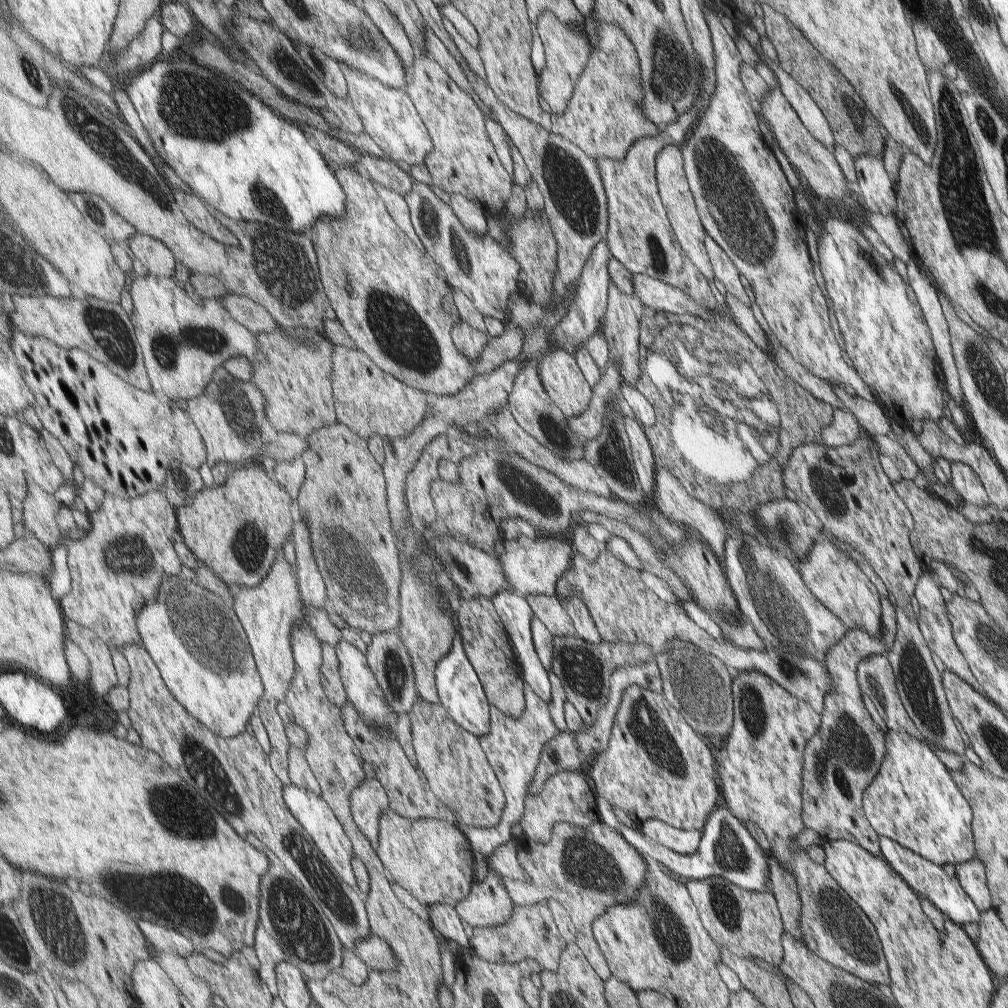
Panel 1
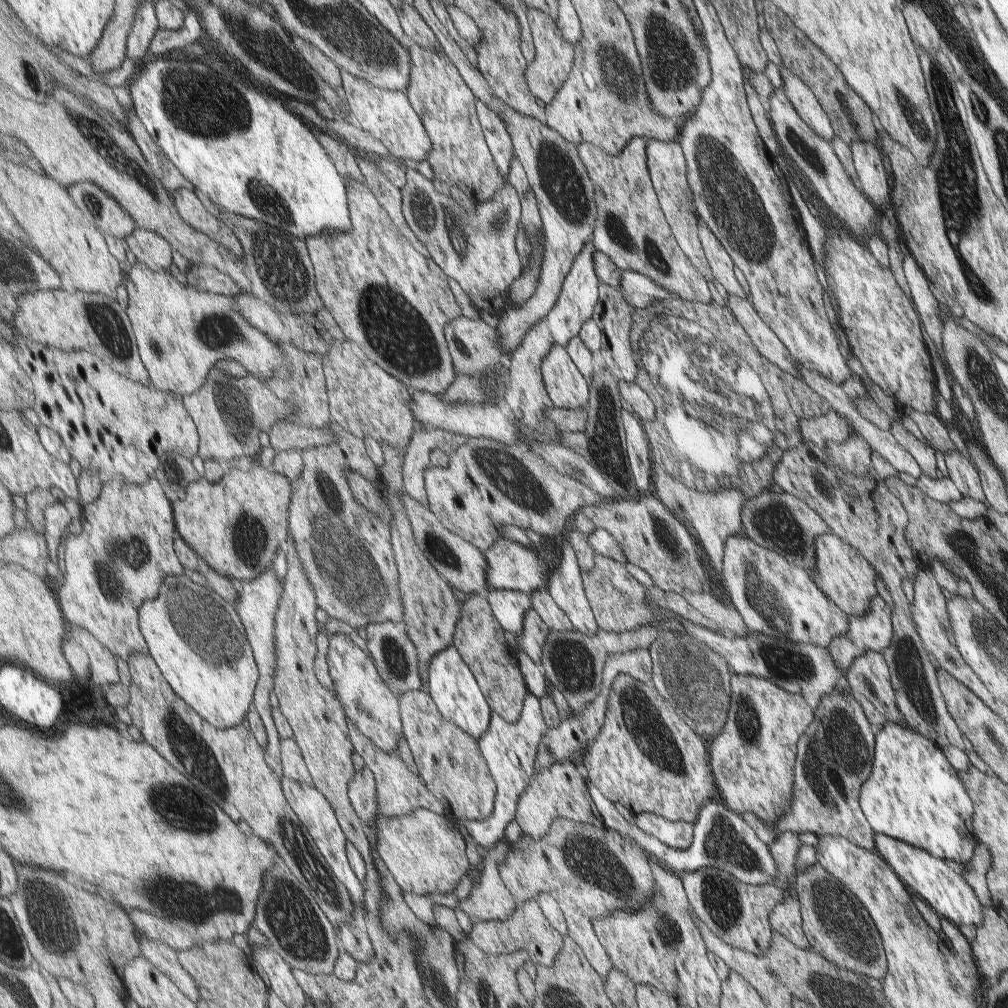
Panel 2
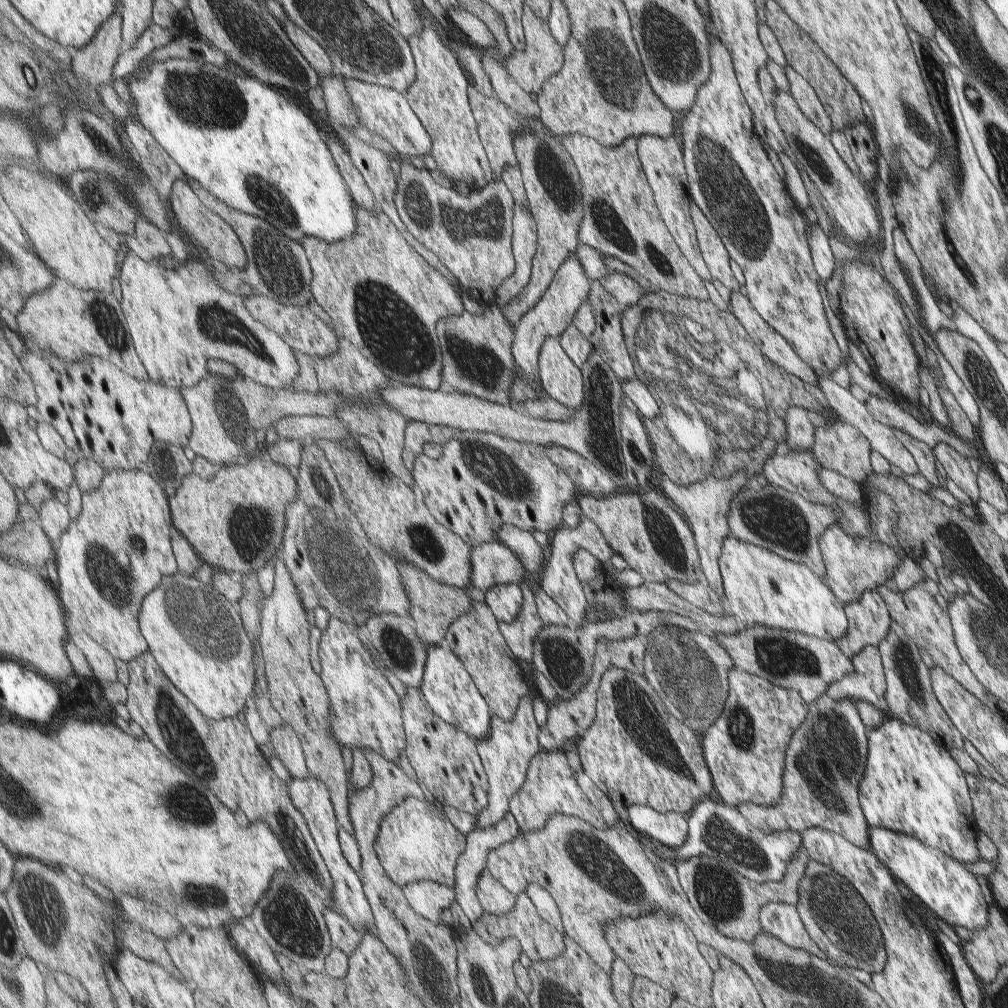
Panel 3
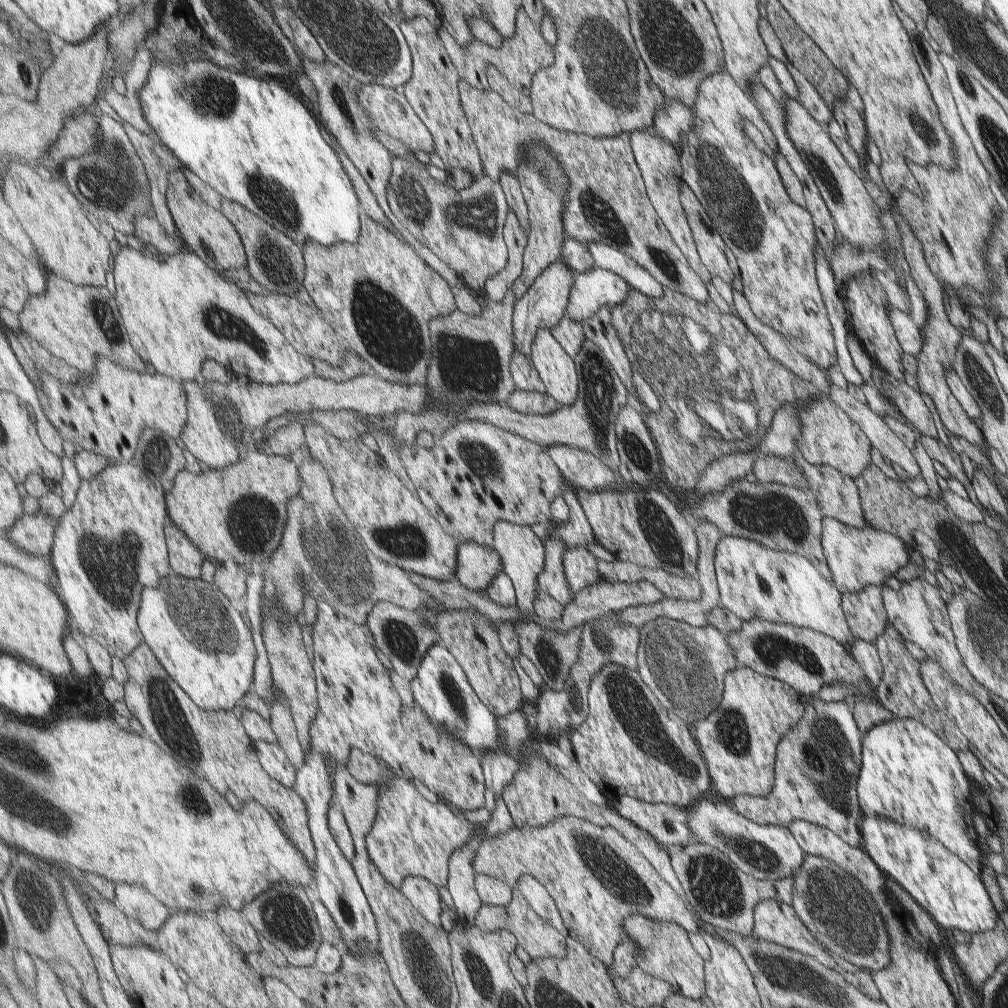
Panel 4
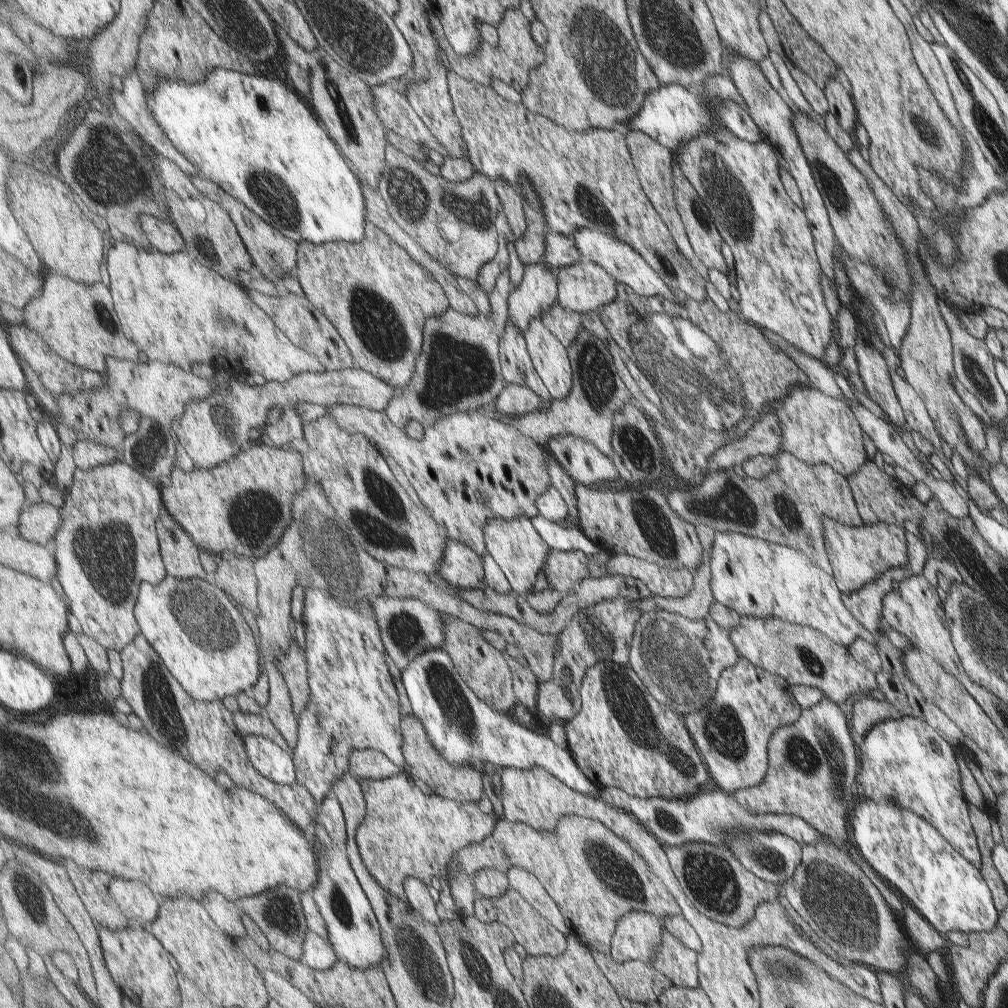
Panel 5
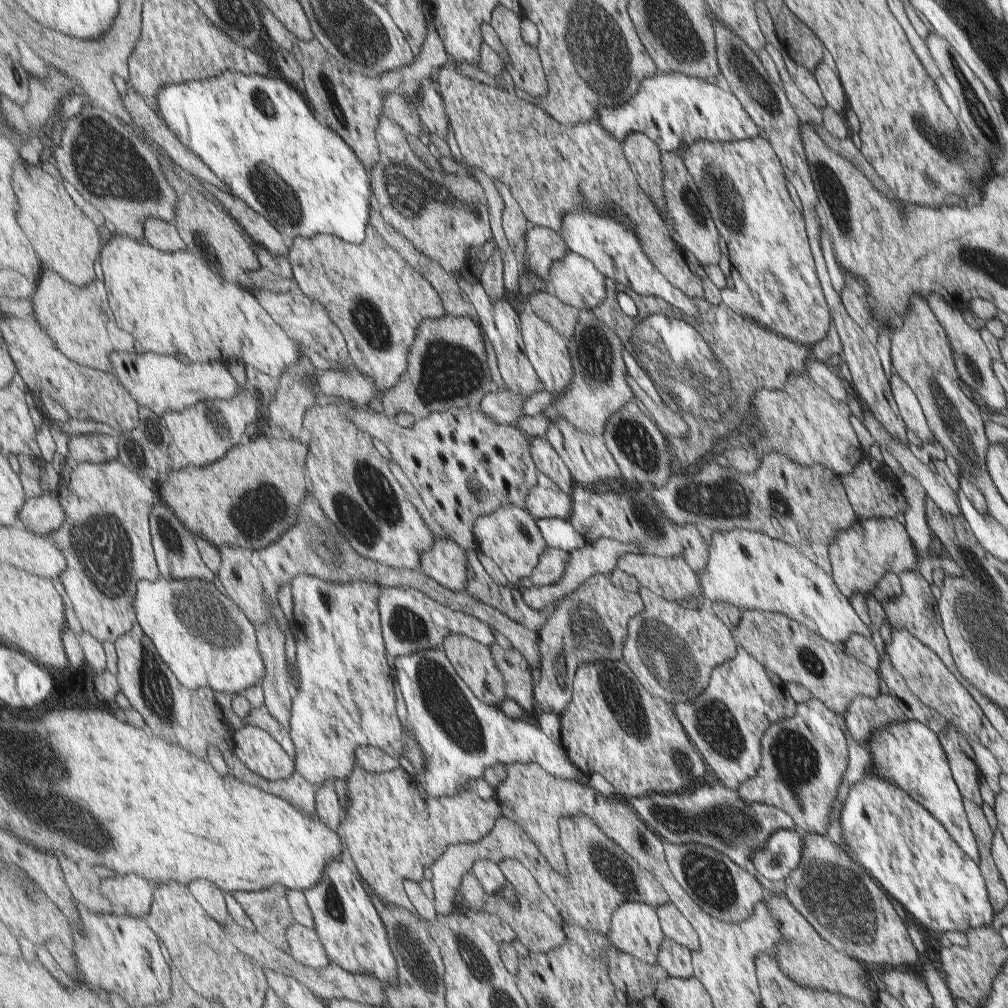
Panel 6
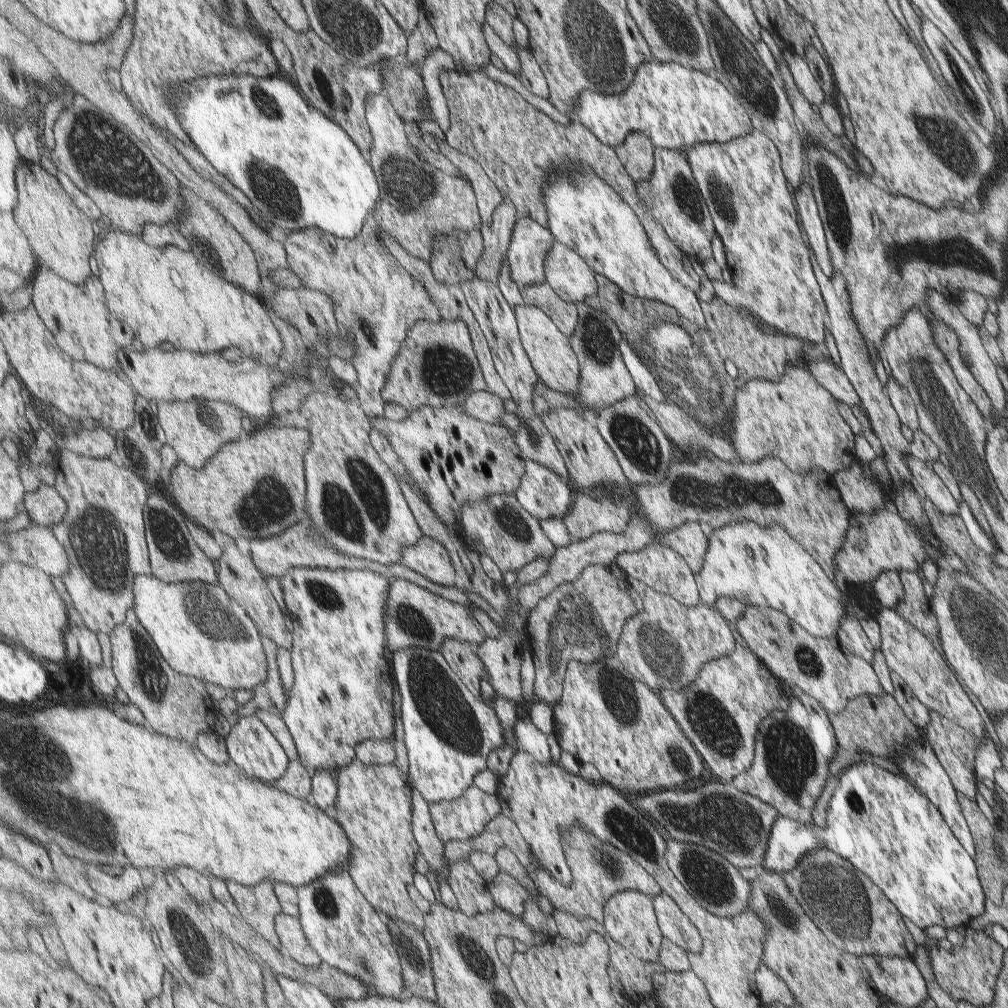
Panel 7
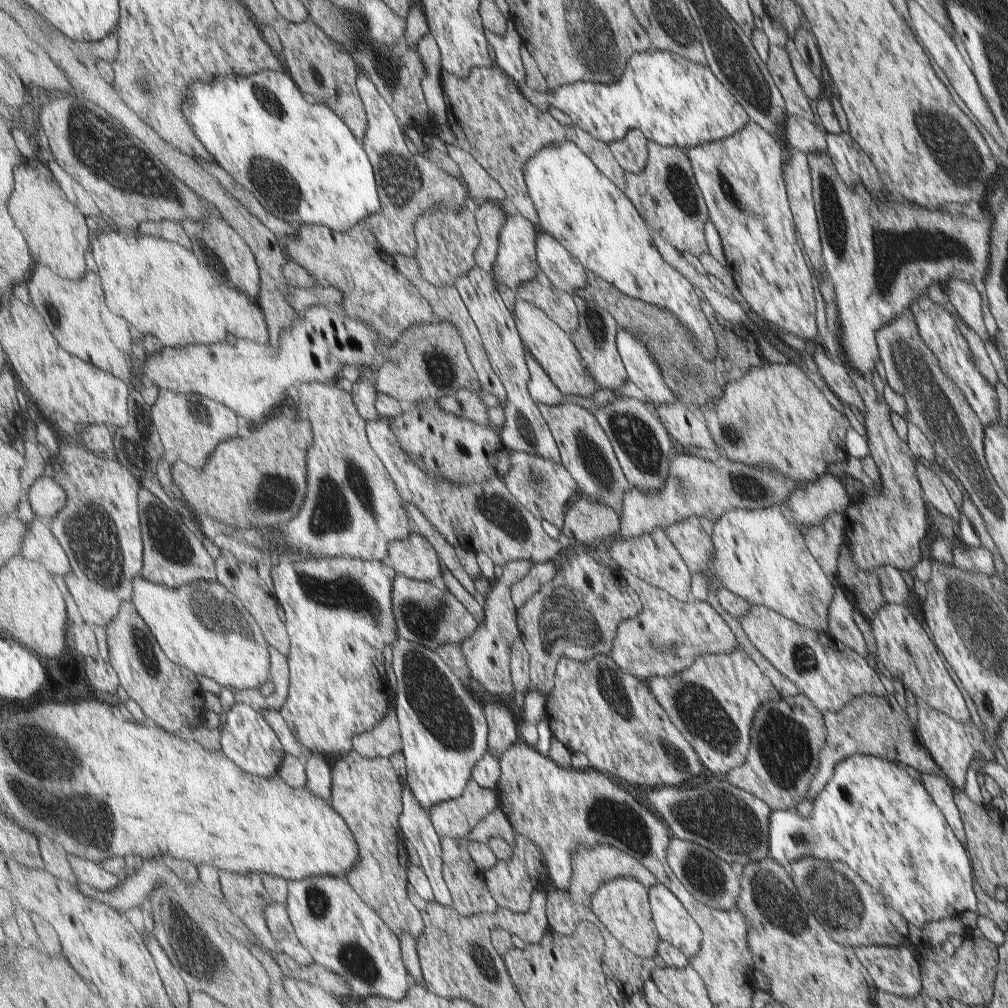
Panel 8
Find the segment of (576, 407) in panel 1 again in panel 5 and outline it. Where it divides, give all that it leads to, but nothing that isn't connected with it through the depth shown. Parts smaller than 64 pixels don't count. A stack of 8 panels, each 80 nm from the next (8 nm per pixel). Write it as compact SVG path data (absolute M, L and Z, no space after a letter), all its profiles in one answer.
M533 318L524 333L532 362L550 393L550 400L562 400L572 394L575 368L568 348L551 334L539 318Z

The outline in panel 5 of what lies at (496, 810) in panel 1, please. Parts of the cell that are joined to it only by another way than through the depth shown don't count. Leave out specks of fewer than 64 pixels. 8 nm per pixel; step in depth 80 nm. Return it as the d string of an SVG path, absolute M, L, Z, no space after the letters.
M411 713L406 715L402 723L404 731L404 756L408 765L408 772L415 778L421 779L425 785L428 785L432 793L444 798L457 800L457 802L479 802L483 798L483 792L486 792L483 782L483 772L479 772L475 766L453 766L449 764L439 750L435 748L433 740L425 732L421 720Z

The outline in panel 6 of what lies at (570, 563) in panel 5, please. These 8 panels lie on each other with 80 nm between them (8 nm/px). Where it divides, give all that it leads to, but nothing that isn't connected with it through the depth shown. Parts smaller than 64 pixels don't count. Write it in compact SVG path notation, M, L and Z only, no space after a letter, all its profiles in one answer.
M549 547L531 576L532 584L549 586L549 584L561 582L561 578L565 576L567 564L569 564L569 554L562 549Z

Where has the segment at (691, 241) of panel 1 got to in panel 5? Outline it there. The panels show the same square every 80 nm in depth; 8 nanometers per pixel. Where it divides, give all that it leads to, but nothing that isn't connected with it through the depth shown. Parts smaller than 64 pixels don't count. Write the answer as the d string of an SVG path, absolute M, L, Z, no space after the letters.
M637 130L624 132L624 138L627 140L627 148L632 158L633 167L639 175L640 187L643 188L644 194L651 200L652 206L659 212L660 218L666 224L668 230L672 234L672 239L676 242L679 252L687 260L688 264L703 280L707 280L707 270L705 266L697 259L697 256L691 250L691 246L685 236L683 224L679 220L679 214L675 210L675 202L673 202L673 174L671 174L671 162L674 160L675 153L667 151L661 144L657 144L655 140L651 140L649 136Z

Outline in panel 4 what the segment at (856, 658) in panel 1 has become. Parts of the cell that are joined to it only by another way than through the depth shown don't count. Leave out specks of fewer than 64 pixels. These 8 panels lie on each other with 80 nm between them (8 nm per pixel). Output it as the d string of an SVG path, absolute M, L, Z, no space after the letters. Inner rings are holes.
M873 584L865 586L864 589L855 593L843 593L840 595L840 605L843 607L845 616L847 616L849 630L852 631L854 641L857 639L871 643L879 641L880 635L884 633L887 626L880 586ZM817 697L809 699L801 721L781 738L781 758L777 758L777 786L772 786L772 792L767 797L741 795L728 803L741 816L758 825L786 827L793 821L807 821L829 829L849 846L861 848L860 828L866 814L861 810L860 798L857 798L857 781L861 772L865 736L866 732L858 729L853 706L845 705L844 701L825 702Z

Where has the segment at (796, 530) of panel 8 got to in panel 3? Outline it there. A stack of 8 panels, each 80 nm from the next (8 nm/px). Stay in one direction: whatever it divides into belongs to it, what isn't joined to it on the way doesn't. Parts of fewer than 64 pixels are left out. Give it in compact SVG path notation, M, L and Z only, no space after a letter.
M727 536L718 558L727 610L743 627L761 625L835 642L848 630L842 604L825 581L803 563L781 558L773 551Z

